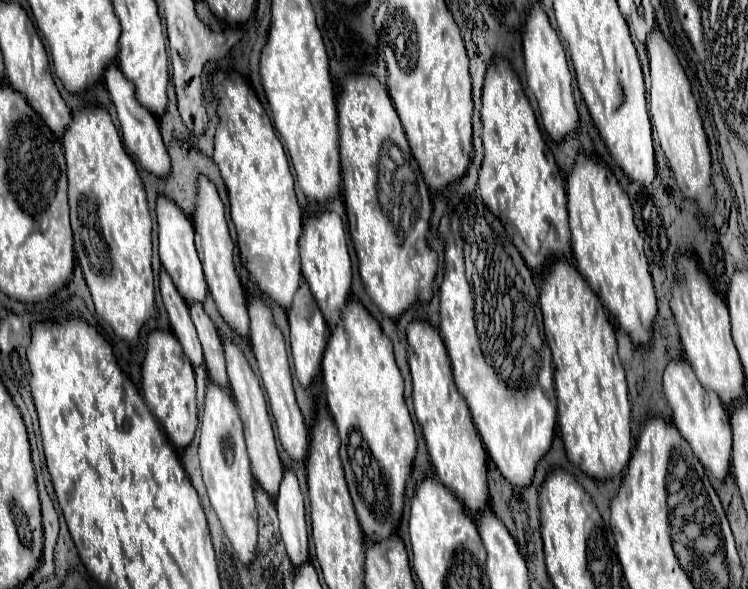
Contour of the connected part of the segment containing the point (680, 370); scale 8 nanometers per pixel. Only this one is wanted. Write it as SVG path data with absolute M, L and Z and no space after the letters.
M672 359L664 371L664 395L672 407L672 421L682 433L682 437L694 449L694 455L700 459L706 471L710 471L716 479L724 479L730 471L730 449L732 449L732 435L730 435L730 417L718 401L714 391L706 391L694 369L686 359Z

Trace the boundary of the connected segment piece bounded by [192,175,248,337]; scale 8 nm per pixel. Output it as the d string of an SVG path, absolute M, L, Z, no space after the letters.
M198 175L198 181L196 181L196 211L194 211L192 221L194 221L194 231L196 231L196 249L204 265L206 283L218 305L218 311L232 329L236 329L242 337L248 337L246 293L234 269L234 243L230 239L224 203L216 191L216 185L206 175Z

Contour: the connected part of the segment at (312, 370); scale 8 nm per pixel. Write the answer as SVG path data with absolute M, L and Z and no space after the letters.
M306 283L300 285L300 289L296 293L296 299L294 299L292 307L288 309L288 321L290 321L290 345L292 345L296 375L302 383L302 387L306 387L320 373L322 351L324 351L326 339L328 339L326 321L322 319L322 311L318 311L318 305L314 303L314 299L310 299L310 287L306 287Z

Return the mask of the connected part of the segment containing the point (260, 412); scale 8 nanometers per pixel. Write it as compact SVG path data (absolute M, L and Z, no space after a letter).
M224 339L224 353L226 353L226 365L228 365L228 379L230 379L230 389L234 395L234 401L238 405L242 423L244 423L244 437L246 437L246 447L248 447L248 455L252 461L252 473L254 479L274 497L278 493L284 469L278 457L278 449L276 449L276 435L272 429L272 421L268 415L268 403L264 397L264 391L248 363L248 359L244 357L242 349L238 345L234 345L230 339Z

